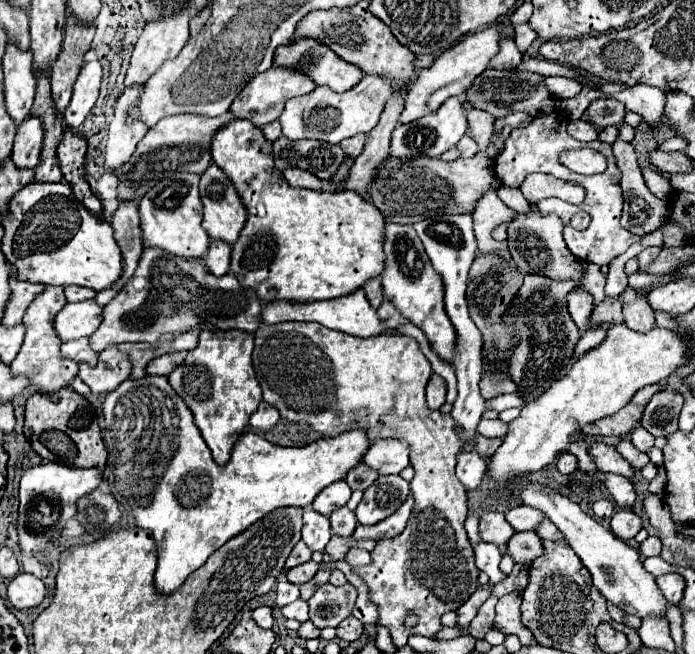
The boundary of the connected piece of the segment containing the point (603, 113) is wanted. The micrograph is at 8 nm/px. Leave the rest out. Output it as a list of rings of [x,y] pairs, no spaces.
[[[592,100],[584,112],[584,118],[596,128],[606,128],[610,124],[620,126],[624,110],[624,104],[618,104],[616,100]]]

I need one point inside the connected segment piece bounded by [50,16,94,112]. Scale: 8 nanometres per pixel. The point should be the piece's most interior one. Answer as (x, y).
(77, 41)

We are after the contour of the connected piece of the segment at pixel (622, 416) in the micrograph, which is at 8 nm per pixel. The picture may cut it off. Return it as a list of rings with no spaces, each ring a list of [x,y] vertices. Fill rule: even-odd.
[[[658,384],[644,386],[642,390],[638,390],[630,398],[630,402],[622,410],[618,410],[612,416],[606,416],[606,418],[601,418],[600,420],[587,424],[582,429],[582,434],[590,437],[624,437],[626,434],[630,434],[640,424],[646,404],[658,392],[660,392],[660,386]]]

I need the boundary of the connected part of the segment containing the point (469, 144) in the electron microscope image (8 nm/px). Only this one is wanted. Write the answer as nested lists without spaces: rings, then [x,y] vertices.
[[[462,136],[462,140],[456,144],[456,148],[458,148],[458,152],[460,152],[460,156],[474,156],[476,154],[476,142],[470,138],[470,136]]]

